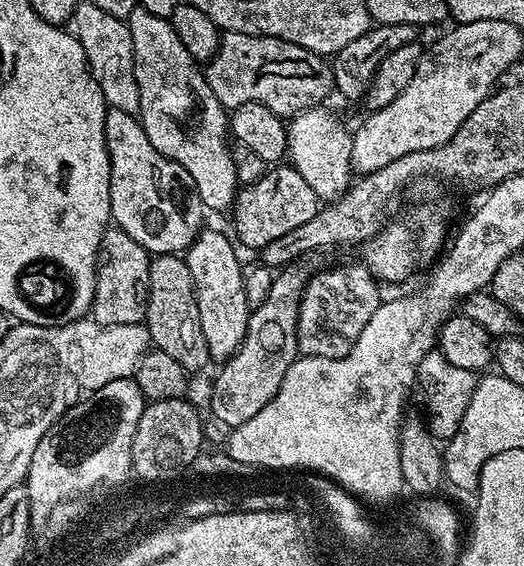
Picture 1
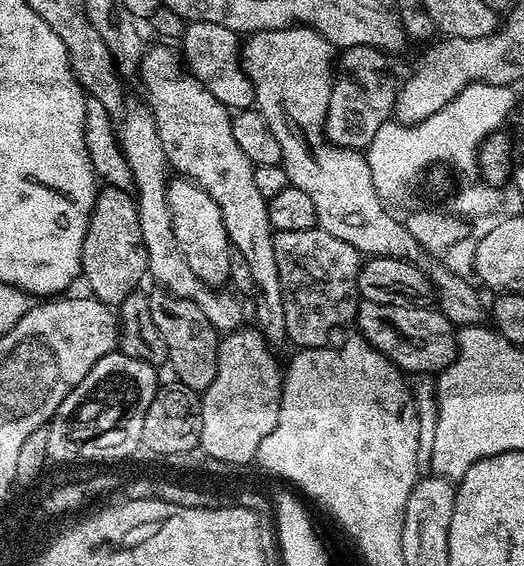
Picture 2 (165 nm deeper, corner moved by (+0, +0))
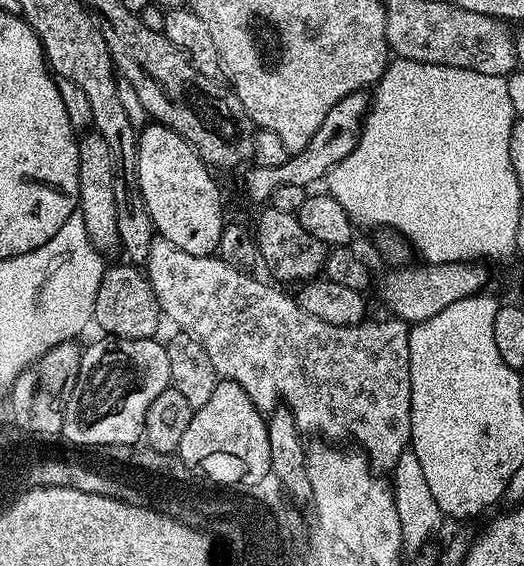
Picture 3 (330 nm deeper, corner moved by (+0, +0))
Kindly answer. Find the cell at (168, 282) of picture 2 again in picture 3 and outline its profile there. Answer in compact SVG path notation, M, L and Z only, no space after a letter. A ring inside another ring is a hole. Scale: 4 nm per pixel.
M157 235L150 242L150 254L146 261L146 275L160 303L161 313L167 319L169 316L180 327L177 329L183 335L193 336L202 346L202 350L206 350L206 355L210 358L210 366L214 366L217 377L238 382L238 386L242 386L242 390L246 390L246 394L250 394L254 406L261 412L271 413L272 409L283 401L294 414L301 433L321 432L328 439L325 441L328 442L357 440L358 443L364 444L360 446L366 453L373 469L376 470L381 470L380 468L392 470L398 462L398 458L401 458L403 452L410 448L412 442L412 431L410 430L410 346L408 345L410 328L405 321L387 318L388 320L379 324L376 320L365 318L360 323L350 326L330 326L330 322L322 322L322 318L314 318L314 314L306 314L306 310L302 310L302 306L297 304L289 293L287 296L286 293L271 288L271 286L276 287L271 283L268 283L269 285L263 284L262 281L255 280L255 275L234 270L234 266L226 266L226 262L222 262L215 255L195 256L194 254L186 254L186 250L178 250L178 246L174 246L174 242L170 242L161 235Z

